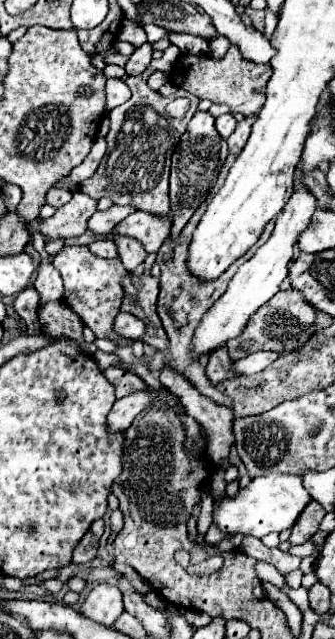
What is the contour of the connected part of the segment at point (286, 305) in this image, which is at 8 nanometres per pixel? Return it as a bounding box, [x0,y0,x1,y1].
[227,289,317,359]

